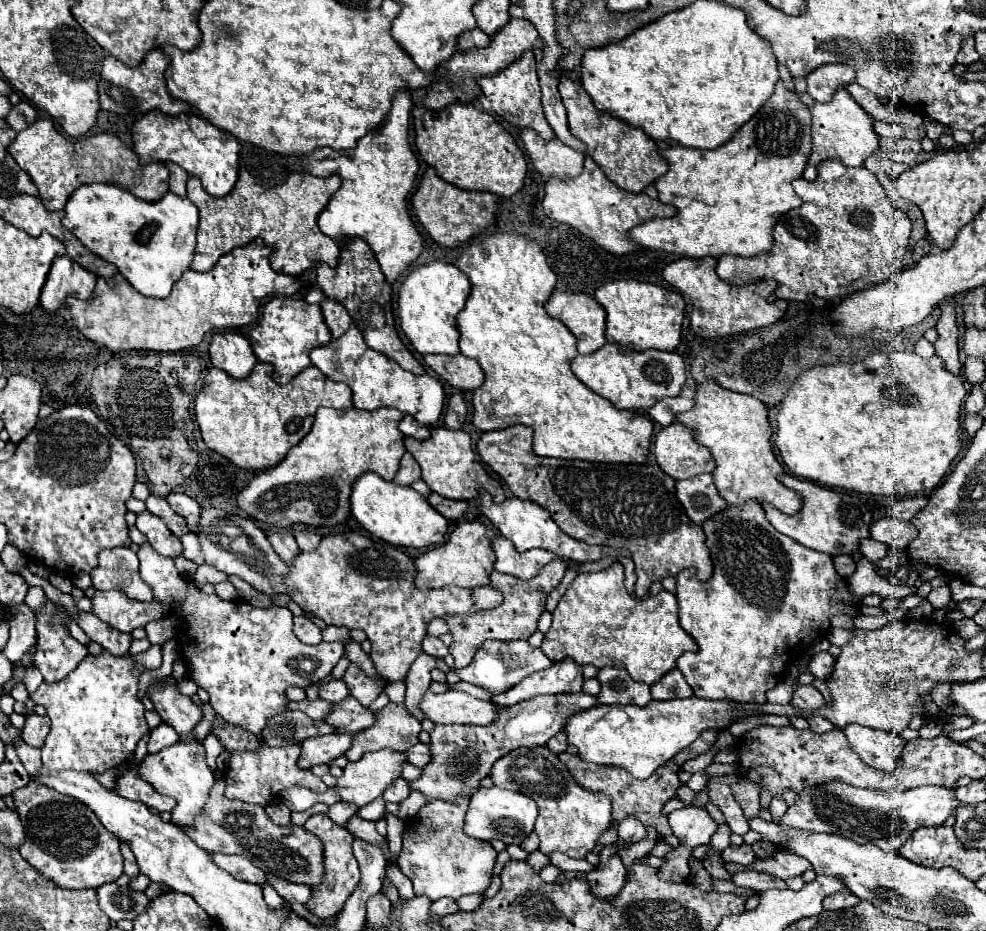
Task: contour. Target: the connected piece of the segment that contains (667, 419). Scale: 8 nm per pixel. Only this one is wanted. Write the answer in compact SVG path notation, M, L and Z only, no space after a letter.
M676 396L676 398L662 398L660 402L656 402L650 410L648 416L652 422L658 422L660 426L670 426L674 422L674 416L680 412L686 412L694 406L692 398L686 396Z

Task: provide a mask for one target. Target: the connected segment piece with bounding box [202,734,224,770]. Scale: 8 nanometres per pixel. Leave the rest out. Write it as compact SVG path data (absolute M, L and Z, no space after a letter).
M208 734L202 744L204 744L206 758L208 758L208 766L214 770L214 768L216 768L216 758L224 752L224 748L220 746L222 742L220 742L214 734Z

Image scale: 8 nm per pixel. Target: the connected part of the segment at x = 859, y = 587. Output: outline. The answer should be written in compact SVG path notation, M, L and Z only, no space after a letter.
M862 558L856 564L856 572L848 578L848 588L856 598L864 598L868 594L880 594L880 598L904 598L908 594L916 594L916 588L892 588L868 558Z

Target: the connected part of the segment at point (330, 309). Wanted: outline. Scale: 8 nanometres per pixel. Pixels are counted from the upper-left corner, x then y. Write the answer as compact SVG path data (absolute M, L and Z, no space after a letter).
M324 298L322 304L322 314L324 314L324 320L332 332L334 338L338 338L340 334L344 334L348 328L350 328L350 316L348 316L348 310L344 308L342 302L334 300L334 298Z

